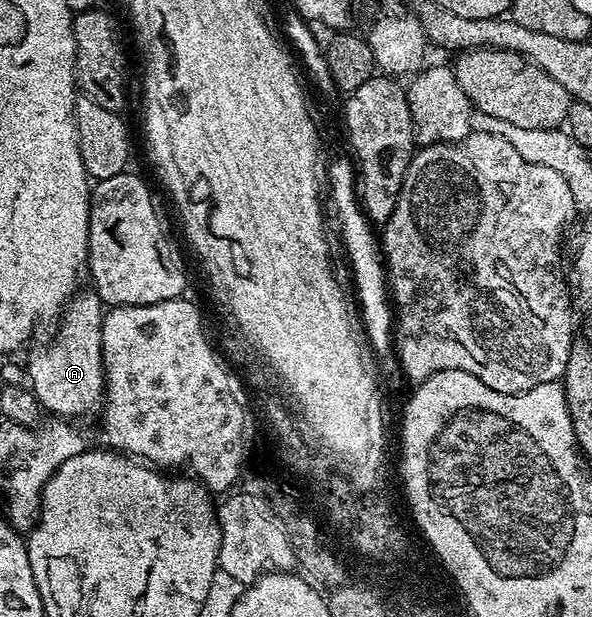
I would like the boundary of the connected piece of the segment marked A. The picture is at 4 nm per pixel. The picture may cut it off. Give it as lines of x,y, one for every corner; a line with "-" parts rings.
93,289
71,295
57,320
54,343
38,347
26,363
30,374
29,390
49,414
67,421
82,421
85,415
97,416
104,407
106,374
102,368
102,317
104,304

